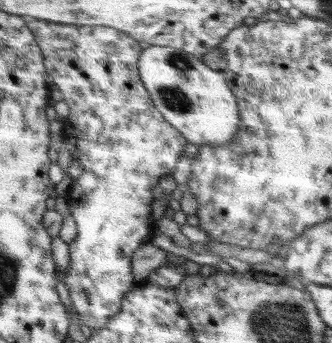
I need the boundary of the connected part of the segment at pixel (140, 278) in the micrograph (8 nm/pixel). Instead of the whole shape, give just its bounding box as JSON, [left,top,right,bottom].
[131,241,170,284]

